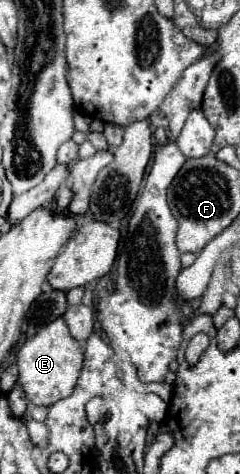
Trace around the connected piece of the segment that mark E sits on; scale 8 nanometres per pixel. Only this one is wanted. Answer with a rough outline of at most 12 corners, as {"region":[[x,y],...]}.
{"region":[[63,319],[17,353],[29,403],[69,397],[83,349]]}

